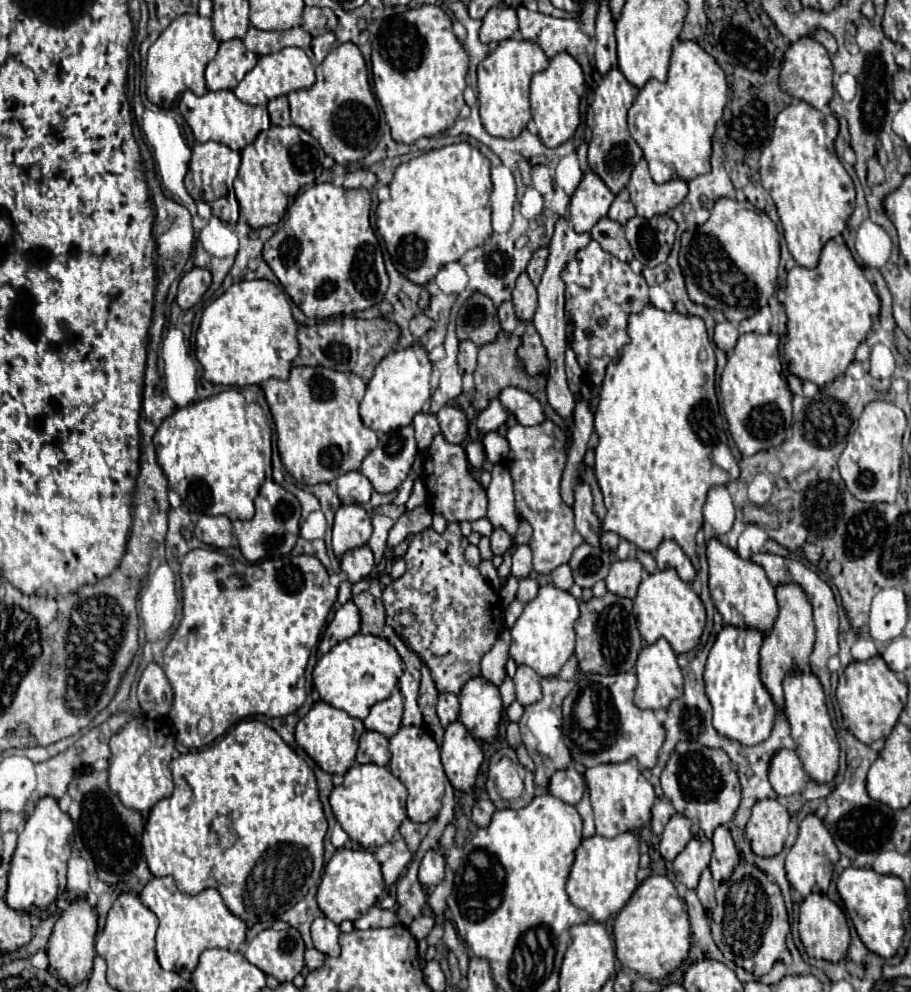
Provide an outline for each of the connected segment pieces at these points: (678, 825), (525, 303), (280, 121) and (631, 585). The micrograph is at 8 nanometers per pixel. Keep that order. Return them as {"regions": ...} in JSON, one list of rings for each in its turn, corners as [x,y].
{"regions":[[[[674,815],[670,823],[666,825],[662,837],[660,837],[660,855],[666,861],[672,861],[678,853],[684,851],[686,843],[692,839],[690,833],[690,821],[682,815]]],[[[522,273],[512,291],[512,303],[516,309],[516,317],[524,323],[532,321],[532,317],[534,317],[534,307],[536,307],[534,291],[536,291],[536,287],[530,283],[530,277],[526,273]]],[[[276,97],[268,103],[268,113],[270,113],[270,123],[272,125],[290,125],[290,109],[288,109],[288,99]]],[[[636,559],[616,561],[616,563],[612,563],[610,573],[606,577],[606,589],[618,597],[634,599],[642,577],[644,577],[644,569],[642,569],[640,561],[636,561]]]]}

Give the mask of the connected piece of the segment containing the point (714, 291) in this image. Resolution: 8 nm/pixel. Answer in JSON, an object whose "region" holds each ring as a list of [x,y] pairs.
{"region":[[[718,199],[710,219],[696,227],[690,243],[680,247],[680,269],[688,295],[706,309],[720,311],[730,323],[740,323],[762,309],[776,293],[780,235],[772,219],[752,203]]]}

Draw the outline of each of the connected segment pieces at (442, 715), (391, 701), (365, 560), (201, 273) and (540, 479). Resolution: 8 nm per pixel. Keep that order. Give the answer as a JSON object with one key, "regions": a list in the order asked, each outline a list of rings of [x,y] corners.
{"regions":[[[[452,693],[438,695],[436,713],[438,713],[438,719],[440,719],[442,727],[448,727],[450,723],[454,723],[458,719],[458,711],[460,711],[460,705],[458,705],[456,695],[452,695]]],[[[398,689],[392,691],[392,695],[380,703],[376,703],[370,709],[370,715],[364,719],[364,727],[368,731],[378,731],[384,737],[392,737],[400,729],[402,721],[402,695]]],[[[364,545],[364,547],[358,547],[358,549],[348,551],[342,557],[340,563],[342,563],[342,571],[348,575],[348,581],[350,583],[358,583],[360,579],[364,579],[364,577],[370,575],[370,571],[374,567],[374,555]]],[[[194,267],[192,271],[188,271],[182,279],[180,279],[180,285],[178,285],[178,295],[176,295],[176,303],[180,305],[182,311],[194,307],[202,295],[206,293],[206,289],[210,287],[212,283],[212,275],[208,269],[200,269],[200,267]]],[[[544,421],[534,427],[514,425],[508,429],[506,439],[510,443],[510,475],[514,481],[516,515],[528,521],[534,529],[530,549],[534,553],[534,571],[546,575],[558,565],[568,563],[574,547],[582,545],[582,535],[574,527],[574,511],[560,497],[560,479],[570,449],[570,439],[552,421]]]]}

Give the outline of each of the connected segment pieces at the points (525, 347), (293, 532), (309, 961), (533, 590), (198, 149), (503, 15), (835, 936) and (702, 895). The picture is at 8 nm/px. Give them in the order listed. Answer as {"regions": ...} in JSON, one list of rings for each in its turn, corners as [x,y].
{"regions":[[[[526,323],[524,335],[522,335],[522,347],[518,349],[518,355],[524,361],[524,367],[530,375],[540,375],[548,371],[546,349],[542,347],[542,341],[538,339],[538,333],[534,331],[532,323]]],[[[268,479],[258,497],[256,497],[256,515],[250,521],[234,521],[234,533],[238,539],[238,547],[242,555],[250,561],[262,561],[268,557],[282,557],[292,551],[298,539],[298,523],[300,523],[300,503],[298,499],[288,493],[282,485]]],[[[308,949],[306,951],[306,967],[312,971],[312,969],[320,969],[322,965],[324,965],[324,955],[320,953],[320,951],[316,951],[316,949]]],[[[526,577],[526,579],[520,579],[520,587],[518,587],[518,593],[516,593],[516,599],[526,605],[528,601],[532,601],[536,595],[538,595],[538,581],[532,579],[532,577]]],[[[208,141],[208,143],[196,143],[192,147],[192,159],[188,165],[188,173],[186,173],[186,189],[192,195],[192,199],[198,201],[206,201],[212,203],[220,197],[225,197],[231,204],[232,216],[230,216],[229,223],[235,224],[239,218],[239,204],[235,196],[233,183],[241,162],[241,156],[238,151],[228,149],[226,145]]],[[[498,5],[498,7],[492,7],[484,17],[482,29],[480,29],[480,41],[486,45],[500,43],[510,39],[516,29],[518,29],[516,11],[510,7]]],[[[812,893],[800,905],[800,941],[806,953],[814,959],[826,959],[830,963],[840,963],[846,959],[850,947],[850,931],[844,913],[826,895]]],[[[706,869],[706,871],[702,873],[702,877],[700,877],[700,883],[698,883],[698,887],[696,887],[696,895],[698,895],[700,903],[704,905],[706,913],[712,915],[712,909],[714,909],[716,899],[714,899],[714,879],[712,879],[712,875],[710,875],[708,869]]]]}

